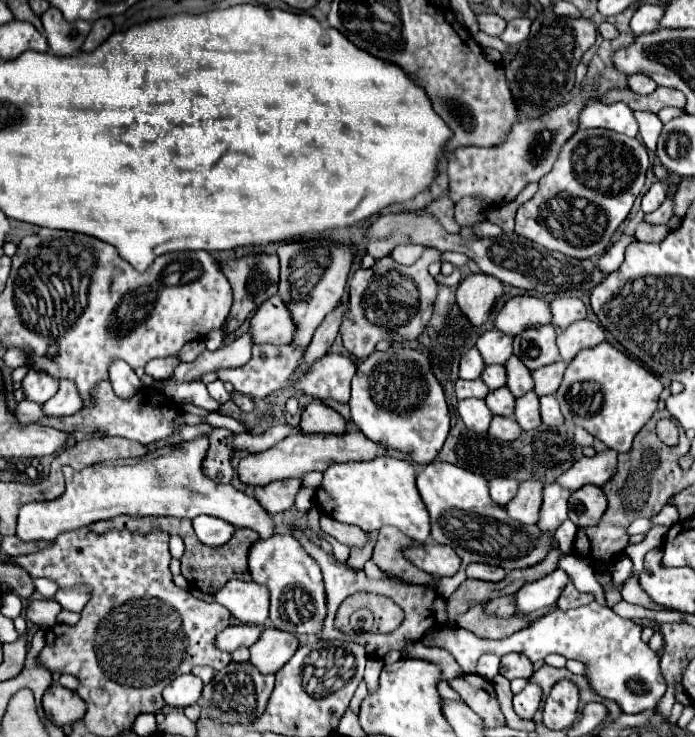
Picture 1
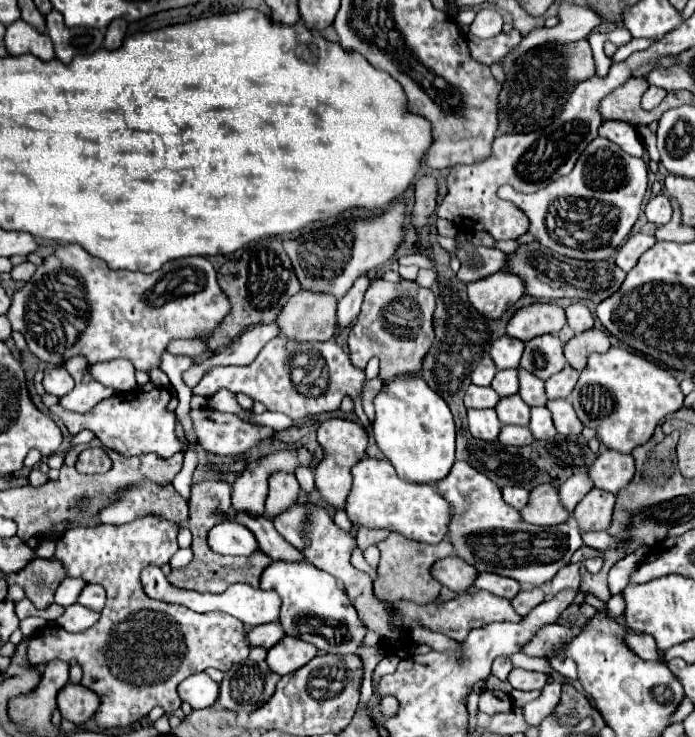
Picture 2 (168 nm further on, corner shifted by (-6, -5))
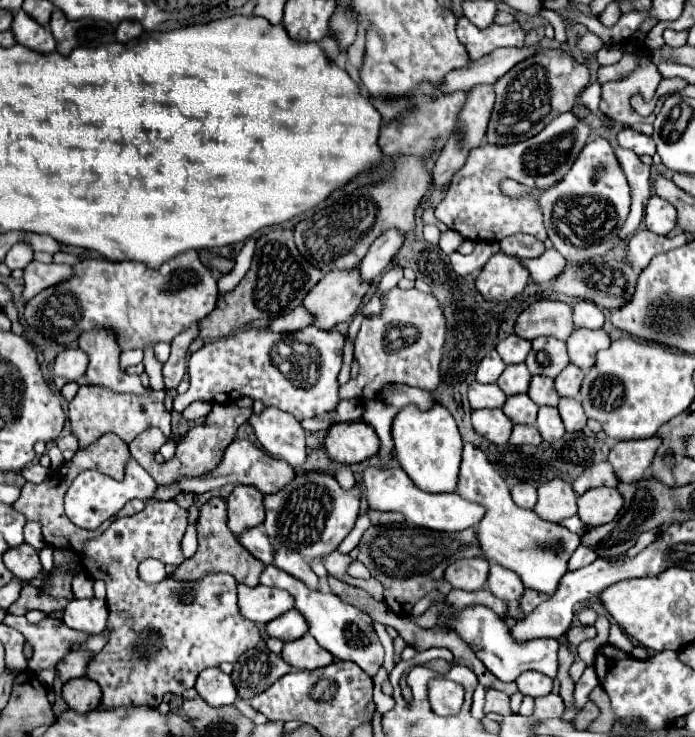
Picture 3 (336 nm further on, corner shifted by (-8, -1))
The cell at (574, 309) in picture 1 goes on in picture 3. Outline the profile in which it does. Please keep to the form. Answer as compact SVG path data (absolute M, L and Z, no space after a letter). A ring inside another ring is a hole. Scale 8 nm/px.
M578 301L574 305L574 325L586 329L602 329L604 313L590 301Z

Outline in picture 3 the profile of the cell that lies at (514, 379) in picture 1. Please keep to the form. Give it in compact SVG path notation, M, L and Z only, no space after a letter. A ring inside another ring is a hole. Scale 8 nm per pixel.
M538 375L538 377L532 377L528 395L530 395L530 399L532 399L536 405L556 407L558 401L560 401L560 395L558 395L556 389L554 389L554 379L540 377L540 375Z

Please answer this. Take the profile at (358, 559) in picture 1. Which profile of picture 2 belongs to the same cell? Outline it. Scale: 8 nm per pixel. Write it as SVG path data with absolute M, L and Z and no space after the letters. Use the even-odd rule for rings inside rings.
M366 529L356 531L356 543L362 551L366 551L370 545L384 541L386 537L388 537L388 531L366 531Z

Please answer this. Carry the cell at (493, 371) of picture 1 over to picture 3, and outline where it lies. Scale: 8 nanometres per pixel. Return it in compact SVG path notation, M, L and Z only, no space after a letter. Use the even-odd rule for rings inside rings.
M524 363L520 365L508 365L504 369L504 373L500 375L498 379L498 387L506 393L506 395L520 395L520 393L526 393L528 387L530 387L530 371Z

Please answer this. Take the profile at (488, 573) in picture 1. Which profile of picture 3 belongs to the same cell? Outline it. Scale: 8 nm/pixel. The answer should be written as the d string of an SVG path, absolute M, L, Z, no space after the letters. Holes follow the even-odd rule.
M498 565L490 567L488 589L502 601L520 599L524 593L524 585L520 583L520 579L516 579L516 575L512 575L512 571L498 567Z

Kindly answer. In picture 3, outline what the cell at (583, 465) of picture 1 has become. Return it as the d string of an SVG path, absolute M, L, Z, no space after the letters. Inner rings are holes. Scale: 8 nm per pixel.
M660 435L640 441L618 441L608 455L608 461L612 463L618 479L622 483L634 483L640 479L652 465L660 441Z

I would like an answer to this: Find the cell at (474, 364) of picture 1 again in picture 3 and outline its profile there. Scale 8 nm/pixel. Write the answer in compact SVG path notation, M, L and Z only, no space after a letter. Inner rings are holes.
M490 351L482 359L482 363L478 365L476 381L480 381L480 383L496 383L504 369L506 369L506 363L500 359L500 355L496 351Z

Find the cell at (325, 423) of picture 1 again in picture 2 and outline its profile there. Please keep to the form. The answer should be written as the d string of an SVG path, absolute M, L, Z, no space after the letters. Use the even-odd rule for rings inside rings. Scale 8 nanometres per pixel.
M328 419L318 427L318 443L324 447L324 459L318 463L318 467L314 469L314 477L316 477L316 487L322 495L322 499L334 509L334 511L342 511L346 505L346 497L350 493L350 485L352 485L352 477L350 477L350 467L356 465L368 445L368 435L364 431L362 425L358 425L356 421L348 421L348 419Z

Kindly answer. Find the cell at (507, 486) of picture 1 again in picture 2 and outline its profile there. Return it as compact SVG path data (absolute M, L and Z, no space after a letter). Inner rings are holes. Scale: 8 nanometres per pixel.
M504 487L502 497L514 509L522 509L528 503L528 491L524 487Z

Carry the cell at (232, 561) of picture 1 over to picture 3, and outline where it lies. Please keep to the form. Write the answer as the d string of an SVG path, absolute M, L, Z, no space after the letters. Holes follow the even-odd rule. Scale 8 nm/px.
M214 497L210 503L206 503L202 509L200 509L200 517L198 517L198 551L194 557L186 559L178 571L174 573L176 579L182 579L182 581L194 581L194 579L200 579L200 575L206 575L206 573L216 573L216 571L224 571L224 573L230 573L236 577L238 583L244 583L248 587L256 587L258 585L258 579L260 579L260 573L264 571L264 563L260 563L256 557L248 555L248 551L238 543L238 539L228 531L228 525L226 525L226 503L220 499L220 497Z

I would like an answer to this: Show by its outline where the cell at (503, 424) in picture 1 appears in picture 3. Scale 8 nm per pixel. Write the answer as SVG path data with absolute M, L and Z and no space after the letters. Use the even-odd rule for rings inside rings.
M516 425L510 435L512 445L540 445L542 437L534 425Z

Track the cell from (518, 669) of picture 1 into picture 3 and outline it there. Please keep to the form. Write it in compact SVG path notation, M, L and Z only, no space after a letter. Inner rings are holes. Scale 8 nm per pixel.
M526 671L524 675L520 675L520 679L516 679L516 685L522 695L528 695L532 699L544 697L552 691L552 679L548 679L546 675L540 675L536 671Z

